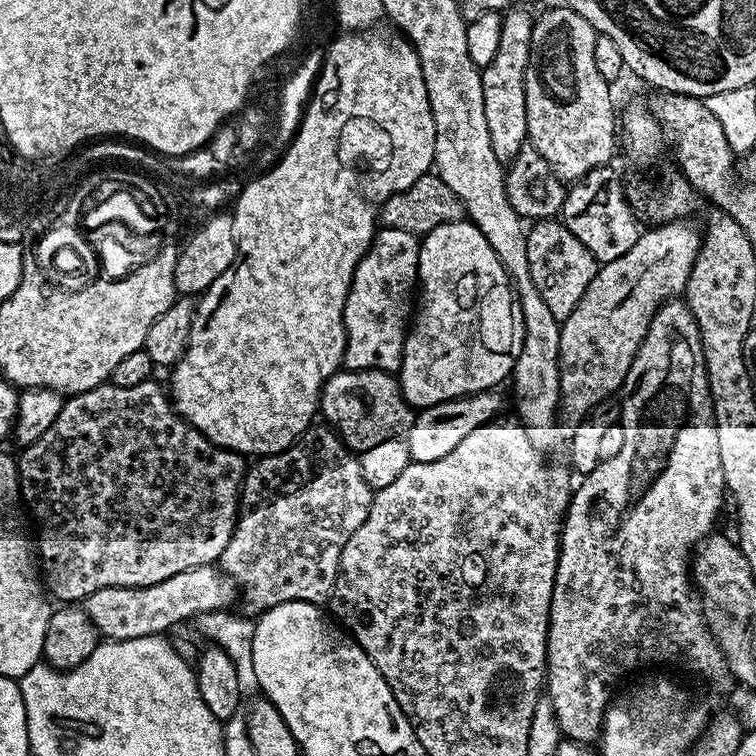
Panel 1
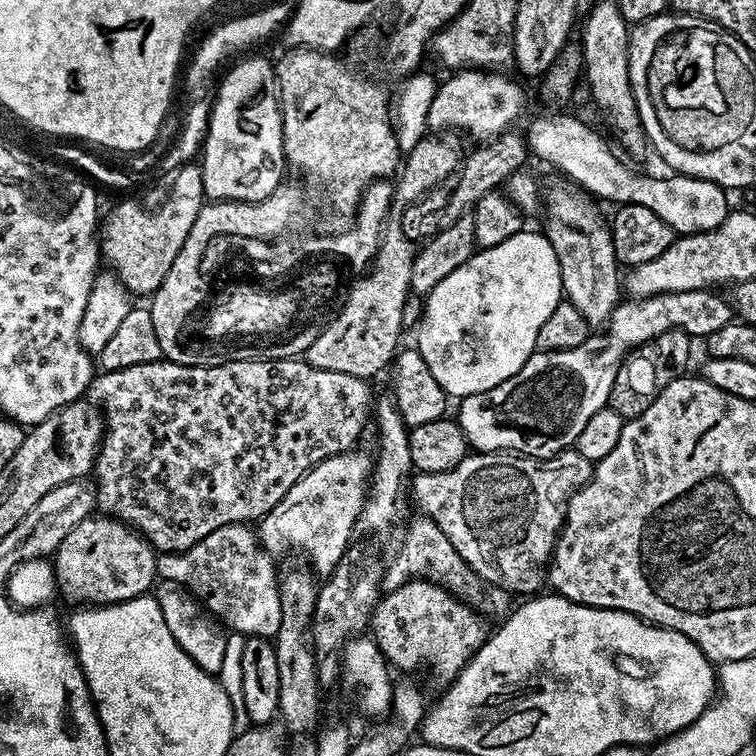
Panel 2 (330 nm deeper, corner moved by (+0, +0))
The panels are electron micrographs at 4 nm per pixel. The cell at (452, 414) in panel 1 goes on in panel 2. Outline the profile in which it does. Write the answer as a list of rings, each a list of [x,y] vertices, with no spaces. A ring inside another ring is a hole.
[[[699,288],[685,292],[663,292],[645,300],[628,298],[617,304],[603,331],[589,335],[588,340],[582,342],[582,346],[574,346],[561,352],[533,352],[532,357],[522,366],[522,370],[506,378],[506,382],[485,392],[463,397],[459,401],[458,423],[462,434],[468,439],[469,449],[497,454],[511,450],[521,456],[530,456],[533,460],[548,460],[559,452],[568,451],[575,445],[578,434],[582,434],[586,422],[590,422],[590,418],[594,418],[598,410],[608,407],[614,378],[629,353],[658,334],[666,334],[666,330],[677,328],[687,336],[706,338],[714,334],[714,330],[722,330],[722,326],[733,323],[733,305],[727,299],[724,301],[716,292],[719,291]]]

